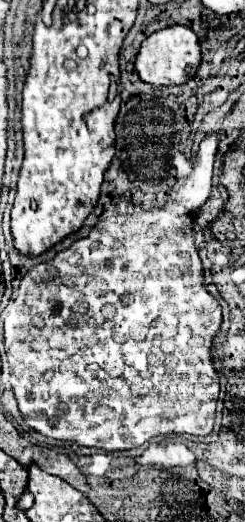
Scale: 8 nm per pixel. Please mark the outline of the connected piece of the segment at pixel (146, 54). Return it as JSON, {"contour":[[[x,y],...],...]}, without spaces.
{"contour":[[[180,24],[168,26],[164,30],[154,32],[148,36],[140,52],[136,56],[136,72],[140,78],[152,86],[176,86],[176,84],[186,84],[196,76],[196,70],[200,66],[200,40],[198,36]]]}

